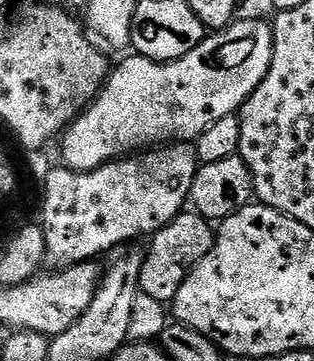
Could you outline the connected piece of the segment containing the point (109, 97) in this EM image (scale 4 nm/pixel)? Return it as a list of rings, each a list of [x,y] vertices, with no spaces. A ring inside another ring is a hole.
[[[242,19],[230,24],[222,31],[207,34],[192,53],[171,63],[157,63],[155,59],[145,59],[134,53],[131,59],[111,70],[106,86],[98,92],[98,98],[66,128],[61,136],[62,159],[65,166],[74,171],[91,171],[100,165],[117,161],[131,153],[165,145],[175,141],[194,141],[212,121],[235,114],[251,93],[264,81],[272,65],[272,45],[274,29],[262,19]]]

